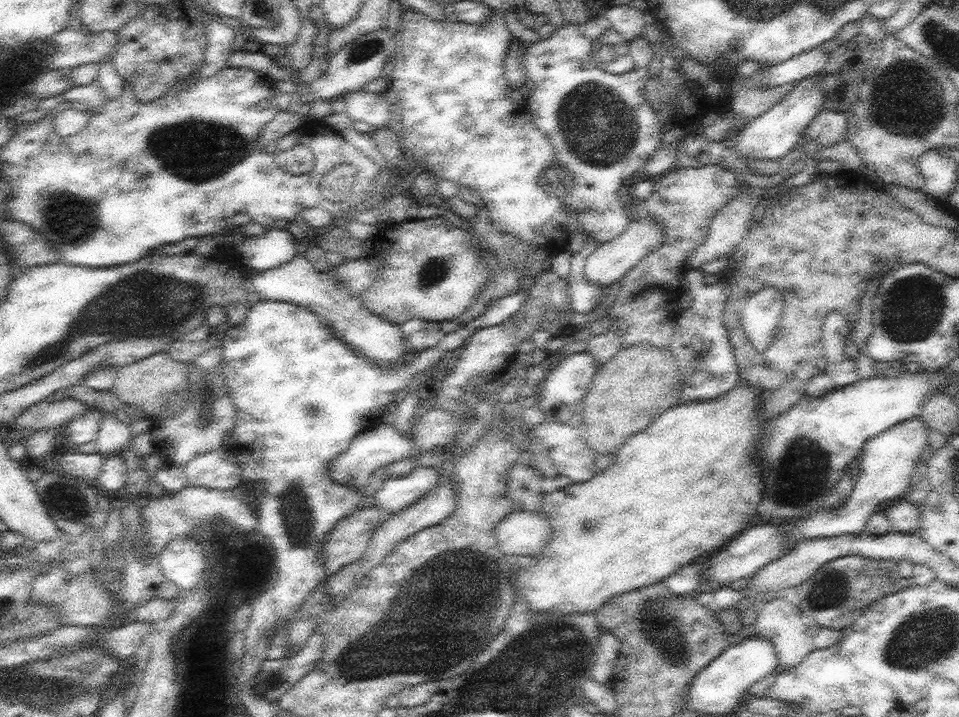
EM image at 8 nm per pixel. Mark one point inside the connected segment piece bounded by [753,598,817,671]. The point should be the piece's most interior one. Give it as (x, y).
(781, 622)

